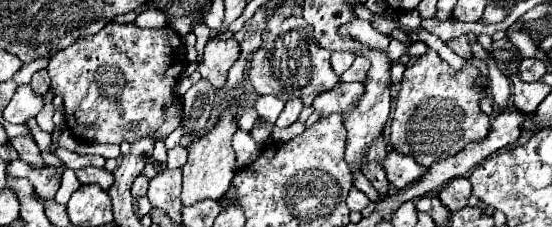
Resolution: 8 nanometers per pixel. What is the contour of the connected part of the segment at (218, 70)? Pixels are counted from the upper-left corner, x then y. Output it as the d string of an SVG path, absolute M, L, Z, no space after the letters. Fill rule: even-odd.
M231 37L227 41L215 41L211 39L205 45L205 55L203 55L203 63L199 65L199 73L201 77L209 79L213 87L223 87L227 83L227 73L231 69L231 65L239 59L239 43Z

